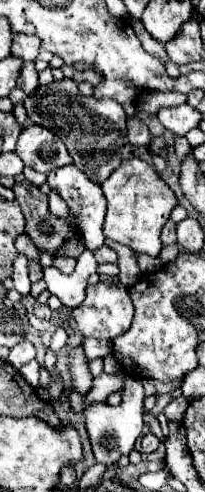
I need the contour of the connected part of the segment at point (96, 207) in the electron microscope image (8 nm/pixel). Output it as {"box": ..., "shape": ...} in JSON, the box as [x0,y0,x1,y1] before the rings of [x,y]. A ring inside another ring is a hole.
{"box":[47,165,105,249],"shape":[[[67,165],[67,167],[59,167],[59,169],[53,169],[49,175],[47,175],[47,183],[51,187],[51,191],[55,191],[57,195],[63,197],[63,201],[67,203],[69,211],[75,215],[75,221],[79,223],[79,231],[85,239],[85,245],[87,249],[99,249],[105,241],[105,235],[103,235],[103,219],[105,219],[105,197],[103,197],[103,191],[97,183],[93,183],[87,175],[83,175],[81,169],[75,169],[73,165]]]}

